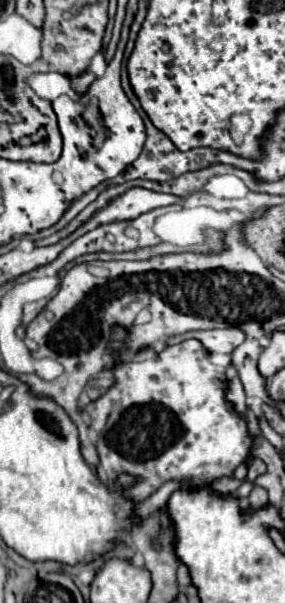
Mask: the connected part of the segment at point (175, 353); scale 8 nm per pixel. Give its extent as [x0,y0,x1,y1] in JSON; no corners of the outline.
[85,340,251,502]

